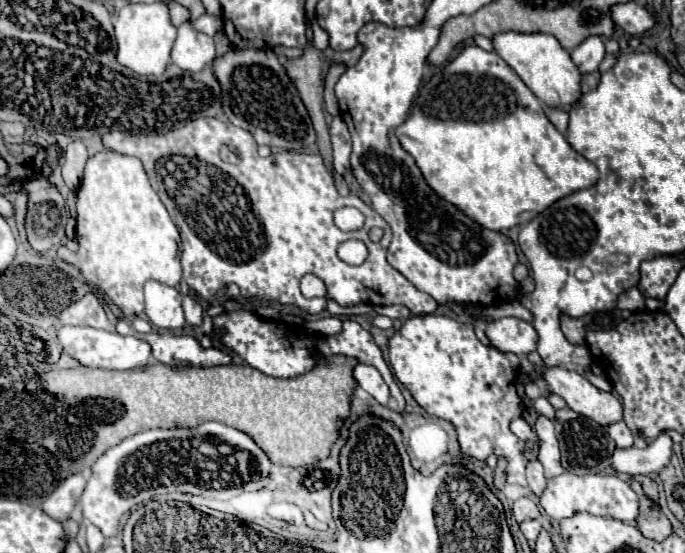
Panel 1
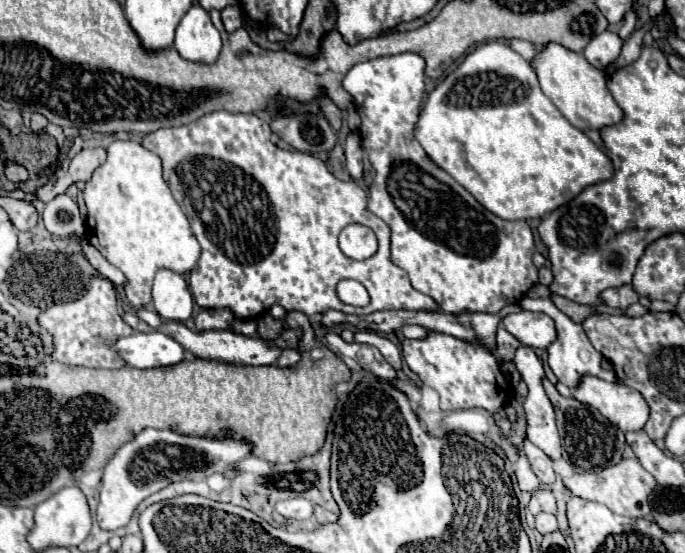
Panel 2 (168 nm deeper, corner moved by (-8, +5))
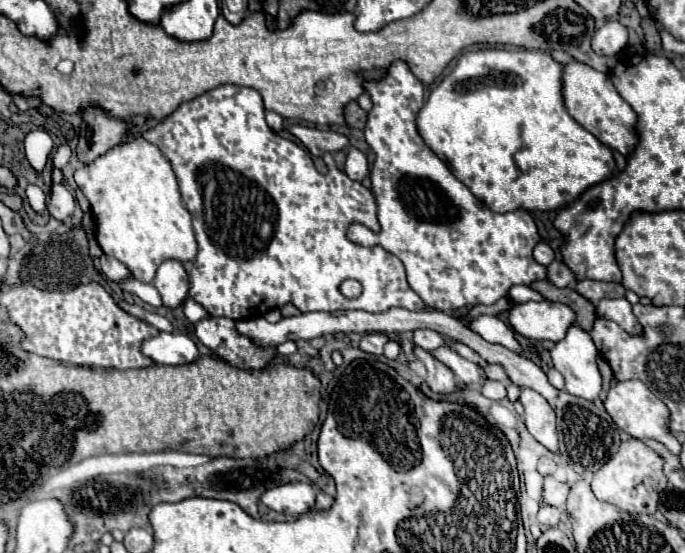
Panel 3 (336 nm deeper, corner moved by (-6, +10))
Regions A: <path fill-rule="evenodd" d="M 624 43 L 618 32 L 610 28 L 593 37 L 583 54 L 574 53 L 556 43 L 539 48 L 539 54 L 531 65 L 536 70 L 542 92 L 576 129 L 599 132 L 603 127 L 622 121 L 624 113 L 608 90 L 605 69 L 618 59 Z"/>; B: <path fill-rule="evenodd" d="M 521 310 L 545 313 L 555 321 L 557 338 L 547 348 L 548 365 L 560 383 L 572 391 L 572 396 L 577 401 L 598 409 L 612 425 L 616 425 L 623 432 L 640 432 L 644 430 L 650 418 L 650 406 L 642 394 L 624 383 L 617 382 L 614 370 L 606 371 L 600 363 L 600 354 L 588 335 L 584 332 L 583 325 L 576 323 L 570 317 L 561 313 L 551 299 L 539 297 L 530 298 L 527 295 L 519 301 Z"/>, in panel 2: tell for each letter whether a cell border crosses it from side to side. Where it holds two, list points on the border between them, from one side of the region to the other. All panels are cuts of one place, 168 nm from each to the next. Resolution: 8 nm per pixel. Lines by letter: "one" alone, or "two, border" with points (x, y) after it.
A: two, border (583, 54), (590, 64), (604, 70)
B: two, border (616, 382), (604, 380), (598, 376), (586, 375), (572, 391)

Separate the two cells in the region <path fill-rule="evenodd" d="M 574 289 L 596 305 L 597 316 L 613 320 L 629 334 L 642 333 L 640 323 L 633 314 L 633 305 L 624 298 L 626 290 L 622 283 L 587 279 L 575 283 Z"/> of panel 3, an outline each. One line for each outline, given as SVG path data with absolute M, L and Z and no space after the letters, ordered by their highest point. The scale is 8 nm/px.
M592 279L581 280L575 283L574 289L578 294L584 296L597 305L603 298L623 298L626 296L626 290L622 283L596 281Z
M624 297L614 299L603 298L602 301L597 303L595 312L601 318L613 320L629 334L637 335L642 333L642 328L633 314L632 306Z

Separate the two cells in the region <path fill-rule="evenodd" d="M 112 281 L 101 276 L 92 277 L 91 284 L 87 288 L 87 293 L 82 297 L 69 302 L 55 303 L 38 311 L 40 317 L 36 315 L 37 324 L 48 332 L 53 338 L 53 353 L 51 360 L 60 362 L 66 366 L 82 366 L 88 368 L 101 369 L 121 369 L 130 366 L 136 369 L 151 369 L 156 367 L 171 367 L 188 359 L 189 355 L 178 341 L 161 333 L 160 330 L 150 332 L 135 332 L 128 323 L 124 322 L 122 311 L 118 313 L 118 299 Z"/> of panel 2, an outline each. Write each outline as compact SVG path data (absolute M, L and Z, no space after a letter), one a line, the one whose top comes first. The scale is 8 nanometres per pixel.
M101 276L92 277L87 293L69 302L55 303L38 311L37 324L53 338L51 360L66 366L82 366L101 369L121 369L127 361L119 357L115 344L119 339L131 336L135 330L124 322L122 311L118 313L118 299L112 281Z
M153 329L122 337L116 342L115 350L127 361L127 366L136 369L171 367L189 357L178 341Z

